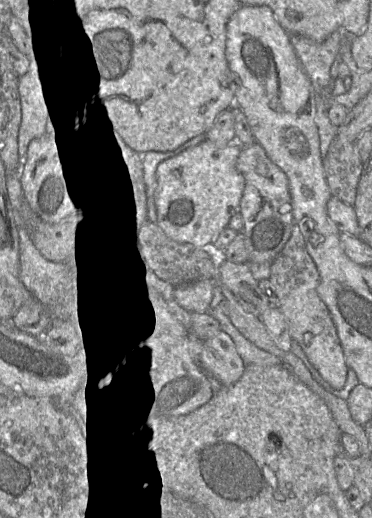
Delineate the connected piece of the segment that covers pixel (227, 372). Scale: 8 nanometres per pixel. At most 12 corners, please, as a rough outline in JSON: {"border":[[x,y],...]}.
{"border":[[222,329],[204,340],[200,364],[223,385],[246,368]]}

